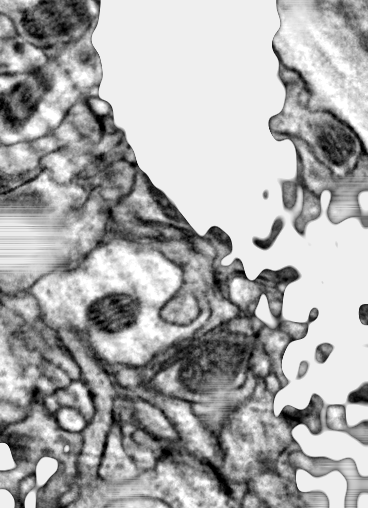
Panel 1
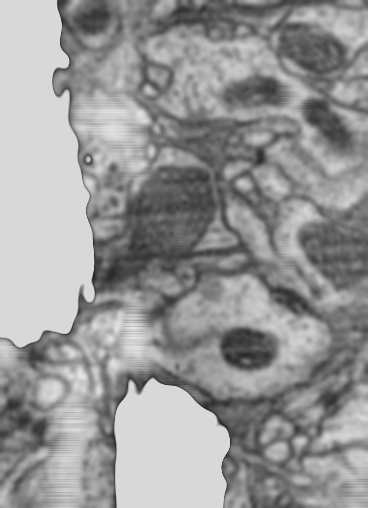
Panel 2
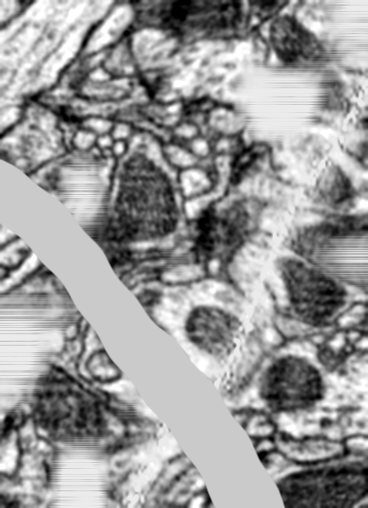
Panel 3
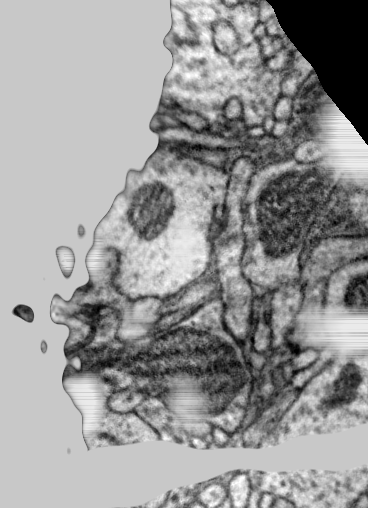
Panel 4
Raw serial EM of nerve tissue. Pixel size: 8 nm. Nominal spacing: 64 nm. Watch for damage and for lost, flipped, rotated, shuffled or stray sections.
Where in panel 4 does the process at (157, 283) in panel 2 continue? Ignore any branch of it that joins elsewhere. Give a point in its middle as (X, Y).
(145, 312)

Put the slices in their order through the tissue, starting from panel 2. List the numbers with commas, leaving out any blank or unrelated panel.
2, 4, 1, 3

